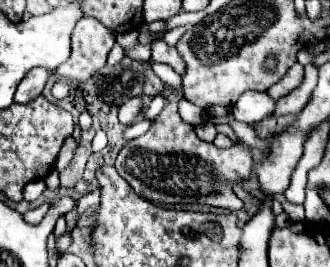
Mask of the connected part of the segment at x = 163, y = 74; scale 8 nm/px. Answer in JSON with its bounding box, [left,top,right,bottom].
[152,63,182,89]

